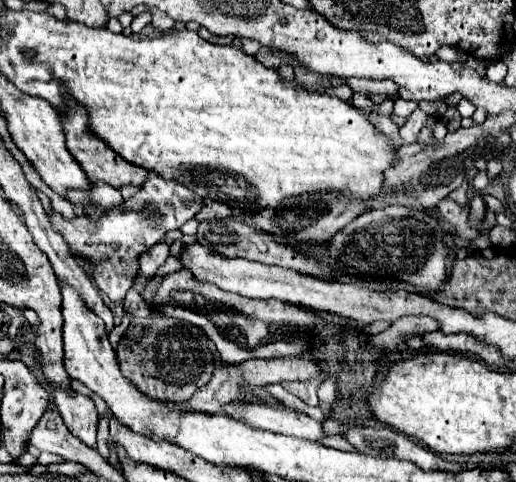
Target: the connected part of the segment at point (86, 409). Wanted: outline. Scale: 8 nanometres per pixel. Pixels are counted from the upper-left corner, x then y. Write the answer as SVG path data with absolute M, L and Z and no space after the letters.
M53 386L55 392L55 402L57 402L57 410L63 416L65 426L69 428L69 432L79 438L85 446L89 448L97 448L95 444L95 436L97 436L97 410L95 404L83 396L73 392L69 396L67 390L61 390L57 386Z

